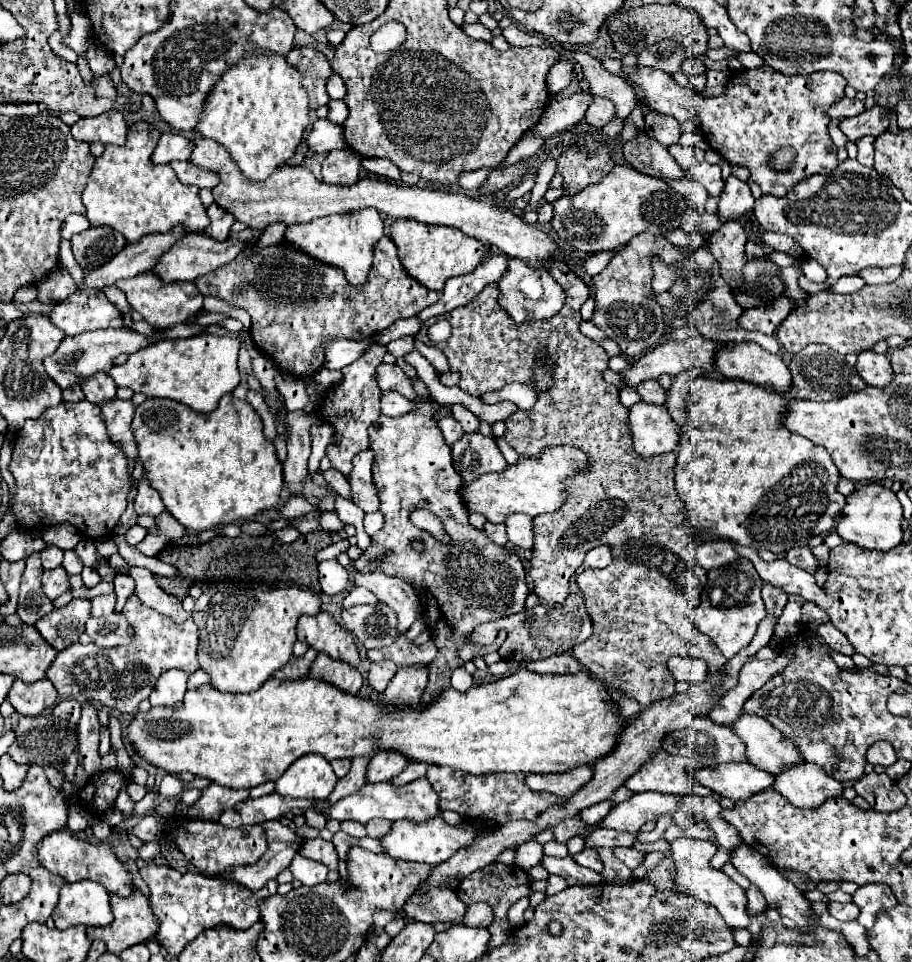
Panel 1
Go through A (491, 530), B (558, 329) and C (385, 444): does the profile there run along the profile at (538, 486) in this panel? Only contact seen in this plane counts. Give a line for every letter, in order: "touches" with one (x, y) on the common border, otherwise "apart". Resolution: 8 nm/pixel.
A: touches (495, 523)
B: touches (565, 477)
C: touches (462, 500)

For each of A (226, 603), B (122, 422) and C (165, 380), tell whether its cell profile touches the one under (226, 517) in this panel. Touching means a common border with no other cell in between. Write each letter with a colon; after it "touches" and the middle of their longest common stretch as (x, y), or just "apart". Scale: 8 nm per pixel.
A: apart
B: touches (133, 434)
C: touches (187, 404)

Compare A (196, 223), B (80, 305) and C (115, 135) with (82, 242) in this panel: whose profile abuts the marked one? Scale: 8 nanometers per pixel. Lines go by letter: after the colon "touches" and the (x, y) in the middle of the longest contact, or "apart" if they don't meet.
A: touches (113, 228)
B: apart
C: apart

